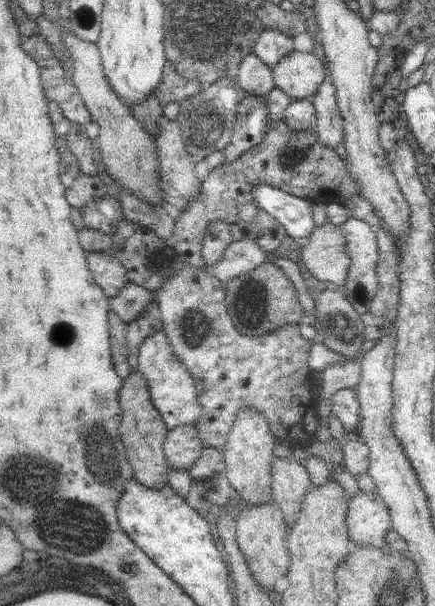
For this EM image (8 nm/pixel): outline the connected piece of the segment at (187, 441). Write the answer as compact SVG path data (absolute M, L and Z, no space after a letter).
M183 425L167 431L163 443L167 465L175 471L191 471L193 463L203 451L203 443L197 435L195 425Z

